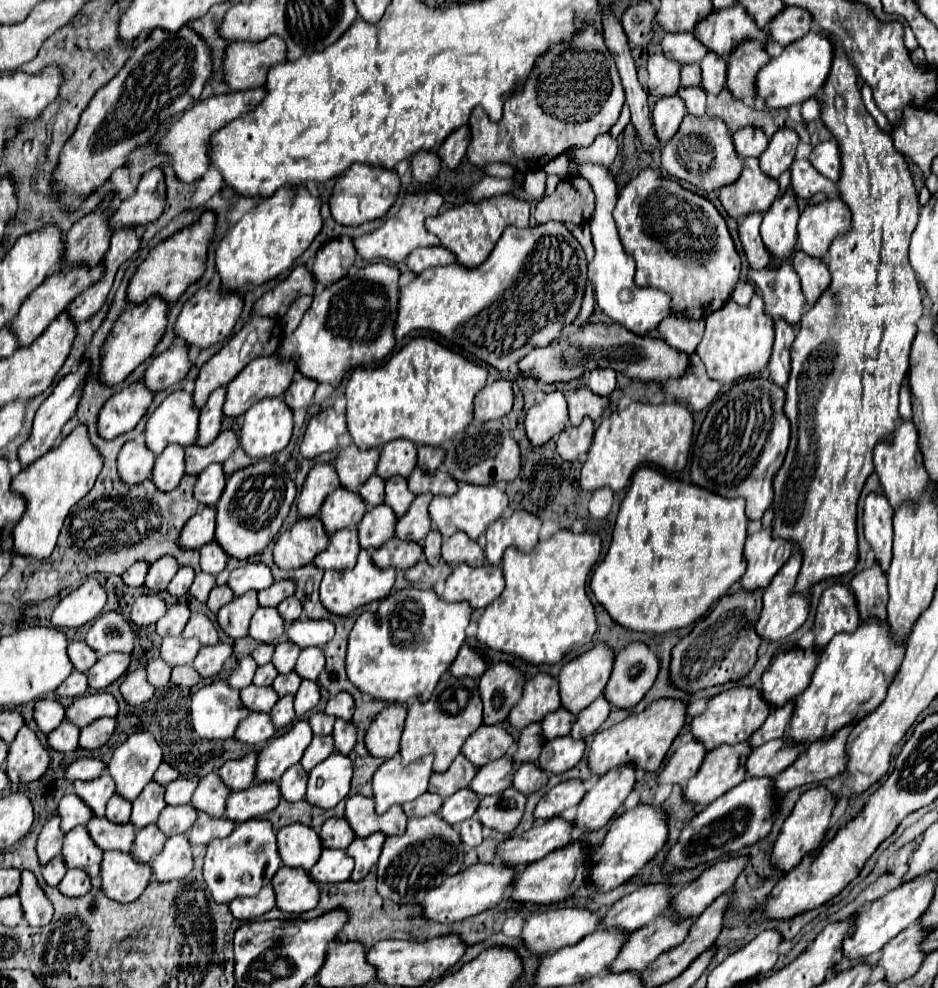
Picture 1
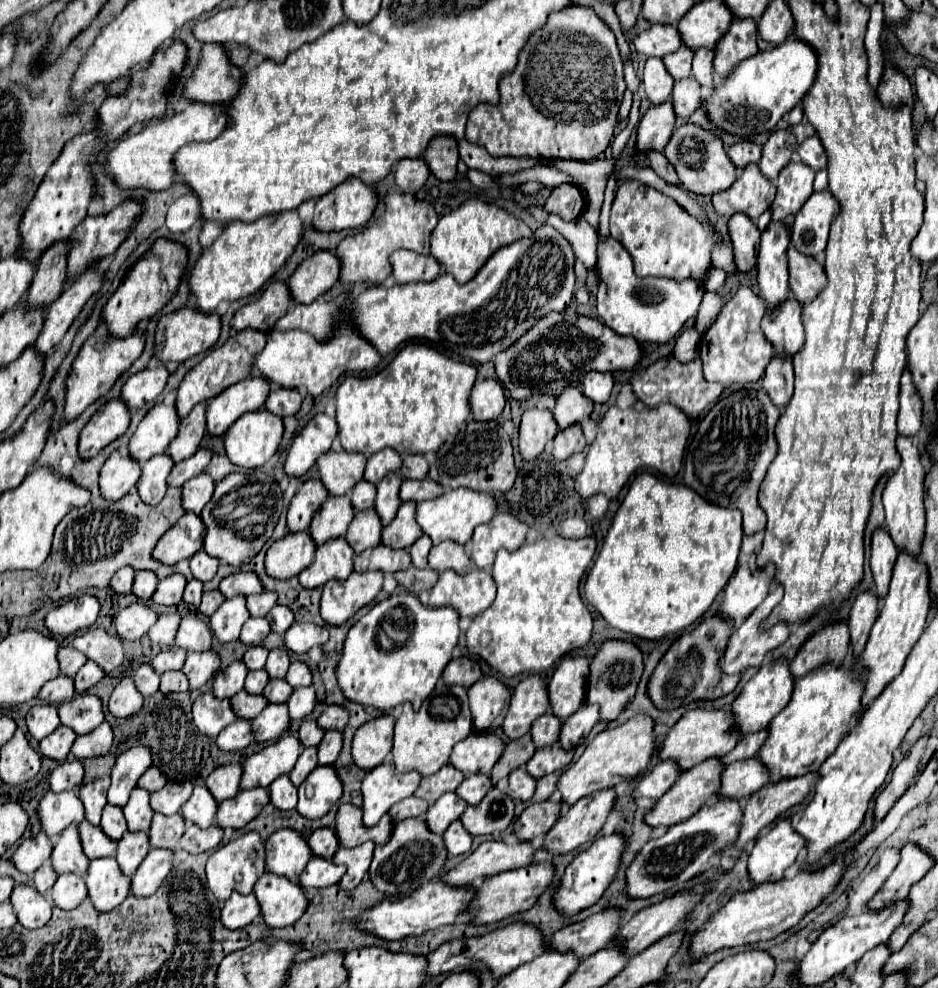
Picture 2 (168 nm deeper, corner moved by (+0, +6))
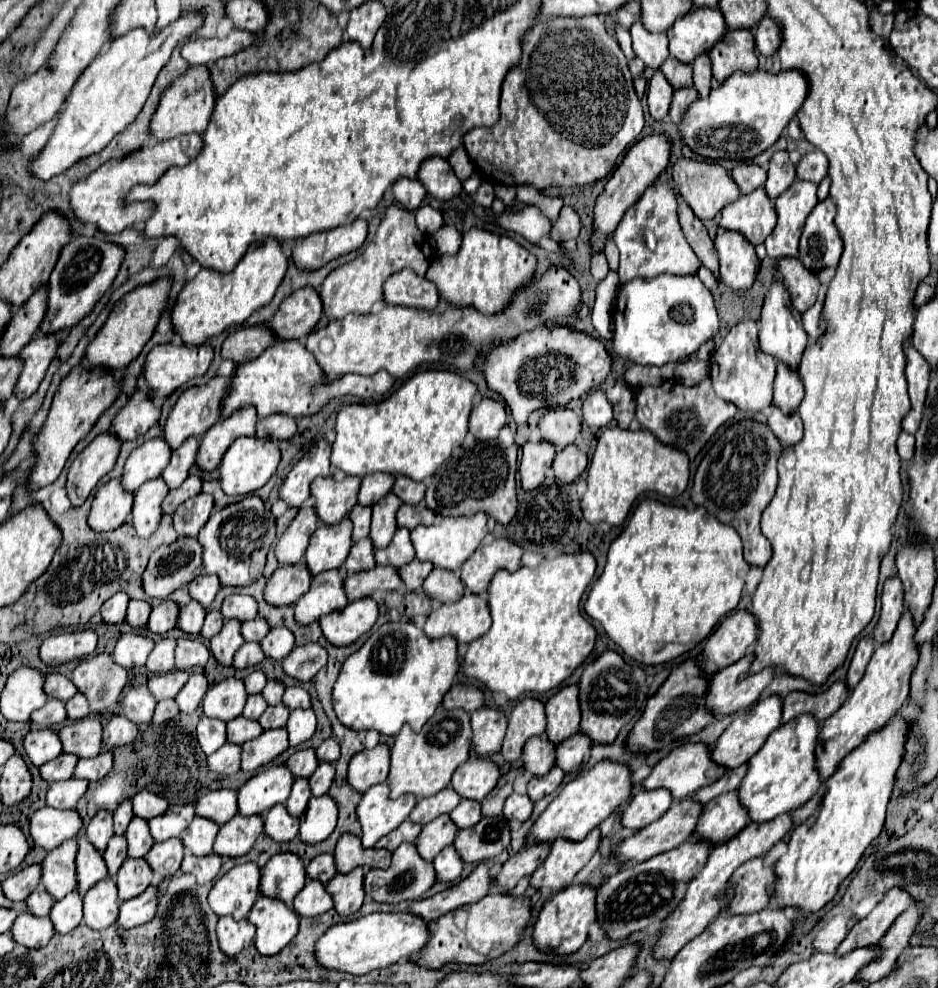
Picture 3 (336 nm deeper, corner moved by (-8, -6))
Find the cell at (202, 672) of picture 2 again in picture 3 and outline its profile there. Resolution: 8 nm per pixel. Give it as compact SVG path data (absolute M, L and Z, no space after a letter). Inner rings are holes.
M191 673L185 687L175 697L179 711L181 713L193 713L199 707L199 703L203 699L203 695L207 693L207 689L209 689L209 683L207 683L205 675L203 673Z

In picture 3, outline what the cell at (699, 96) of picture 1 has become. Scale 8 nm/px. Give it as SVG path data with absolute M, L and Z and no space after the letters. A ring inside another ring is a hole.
M683 87L683 89L677 89L675 95L673 95L673 101L671 101L671 109L669 109L669 117L675 125L681 123L683 119L683 113L687 109L689 103L693 103L697 99L697 91L693 87Z

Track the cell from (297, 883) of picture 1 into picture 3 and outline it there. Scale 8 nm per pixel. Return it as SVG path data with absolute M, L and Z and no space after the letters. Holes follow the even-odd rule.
M259 897L247 919L255 925L253 945L259 955L277 955L299 929L297 913L287 909L283 901L269 897Z

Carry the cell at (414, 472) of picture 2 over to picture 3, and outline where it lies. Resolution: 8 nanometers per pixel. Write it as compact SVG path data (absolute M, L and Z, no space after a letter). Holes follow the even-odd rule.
M395 477L391 491L407 505L417 505L425 497L425 485L411 481L409 477Z

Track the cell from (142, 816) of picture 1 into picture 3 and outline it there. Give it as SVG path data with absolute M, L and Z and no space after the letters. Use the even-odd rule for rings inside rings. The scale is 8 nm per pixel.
M133 817L133 821L129 823L125 839L129 845L127 857L133 857L133 859L145 857L153 845L153 837L149 835L149 827L147 827L145 819L139 819L139 817Z

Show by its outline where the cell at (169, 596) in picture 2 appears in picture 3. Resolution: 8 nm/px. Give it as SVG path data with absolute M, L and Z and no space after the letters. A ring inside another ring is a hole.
M161 601L157 607L153 607L151 617L149 617L149 623L147 623L147 629L153 635L167 633L169 629L175 627L177 613L179 613L179 607L173 601Z

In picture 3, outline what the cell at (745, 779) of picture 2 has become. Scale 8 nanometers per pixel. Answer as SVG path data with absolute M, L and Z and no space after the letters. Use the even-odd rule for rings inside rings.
M731 791L703 805L693 835L711 845L721 845L735 837L747 823L749 817L737 801L737 791Z

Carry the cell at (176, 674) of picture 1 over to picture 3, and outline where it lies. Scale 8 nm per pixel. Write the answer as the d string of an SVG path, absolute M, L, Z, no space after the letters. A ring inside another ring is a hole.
M169 699L169 701L159 701L157 707L155 707L155 713L153 713L151 723L153 723L153 725L161 725L163 721L171 721L177 713L179 713L179 707L177 707L177 703L175 703L173 699Z

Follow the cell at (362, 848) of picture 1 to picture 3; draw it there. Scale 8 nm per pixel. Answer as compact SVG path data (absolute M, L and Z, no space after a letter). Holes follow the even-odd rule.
M355 869L347 875L335 875L333 881L325 885L327 893L333 897L333 909L341 917L349 917L363 905L363 875L365 869Z

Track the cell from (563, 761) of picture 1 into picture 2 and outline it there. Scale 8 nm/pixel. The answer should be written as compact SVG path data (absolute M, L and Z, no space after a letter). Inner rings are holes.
M553 743L545 749L537 749L537 753L527 763L527 771L535 779L539 779L547 773L561 771L571 763L571 759L573 759L573 749L561 749L561 743Z

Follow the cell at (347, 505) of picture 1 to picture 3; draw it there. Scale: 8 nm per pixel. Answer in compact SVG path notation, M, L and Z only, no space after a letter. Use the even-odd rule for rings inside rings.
M343 519L337 525L321 525L315 535L311 535L309 547L305 551L305 563L311 575L339 569L351 549L353 525Z

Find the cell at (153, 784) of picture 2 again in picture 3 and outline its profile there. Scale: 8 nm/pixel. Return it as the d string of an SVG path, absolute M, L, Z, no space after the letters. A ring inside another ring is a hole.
M139 791L135 797L133 797L133 813L135 817L141 817L145 821L157 817L157 815L163 815L167 811L167 801L155 793L149 793L149 791Z

